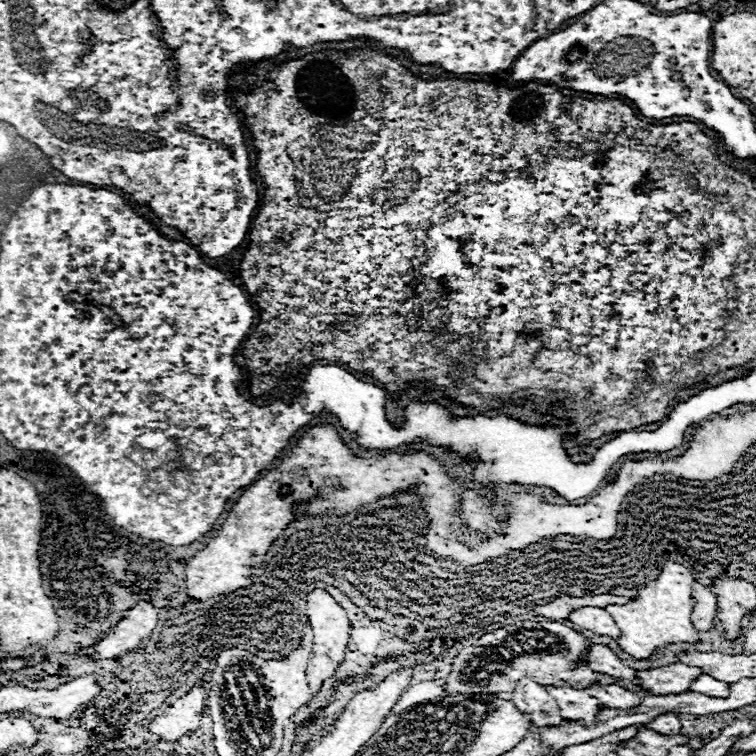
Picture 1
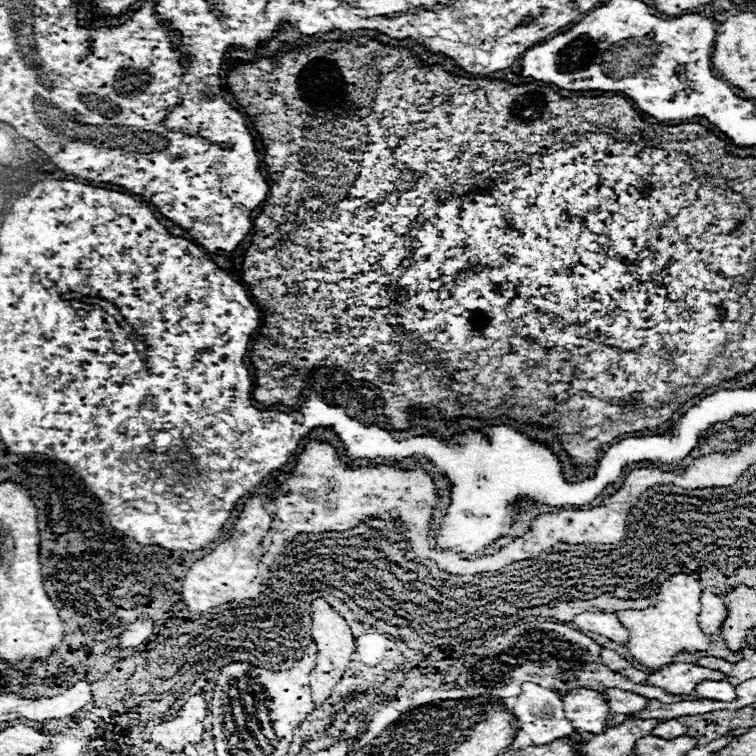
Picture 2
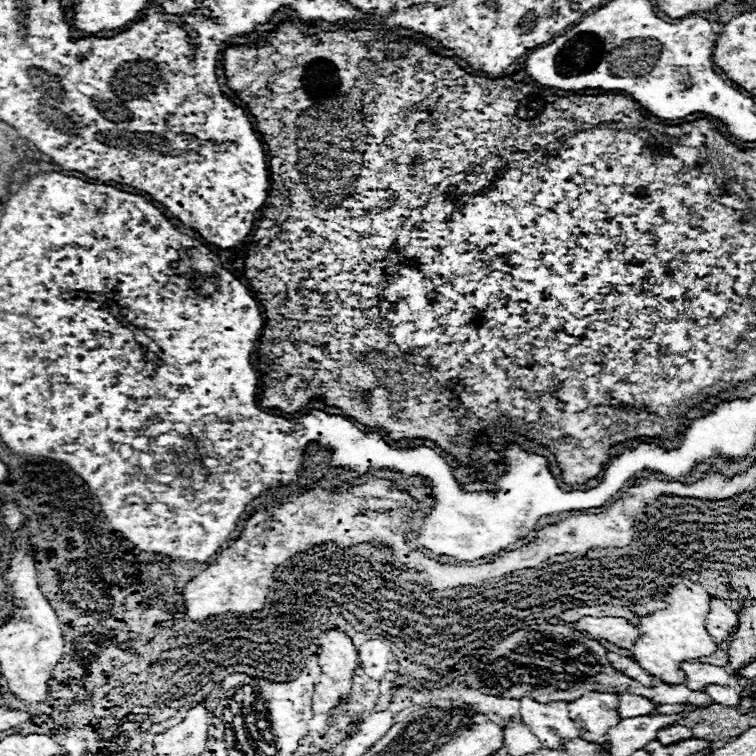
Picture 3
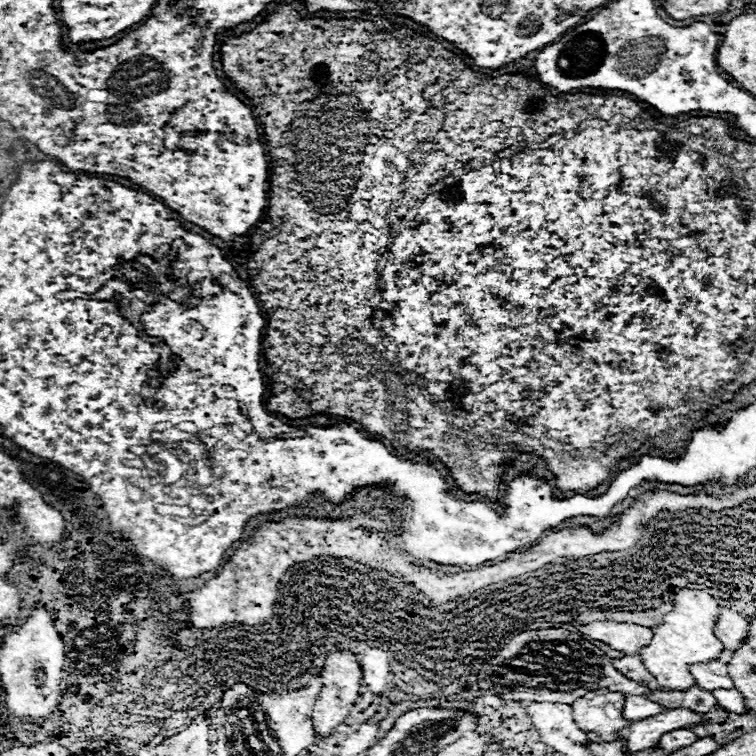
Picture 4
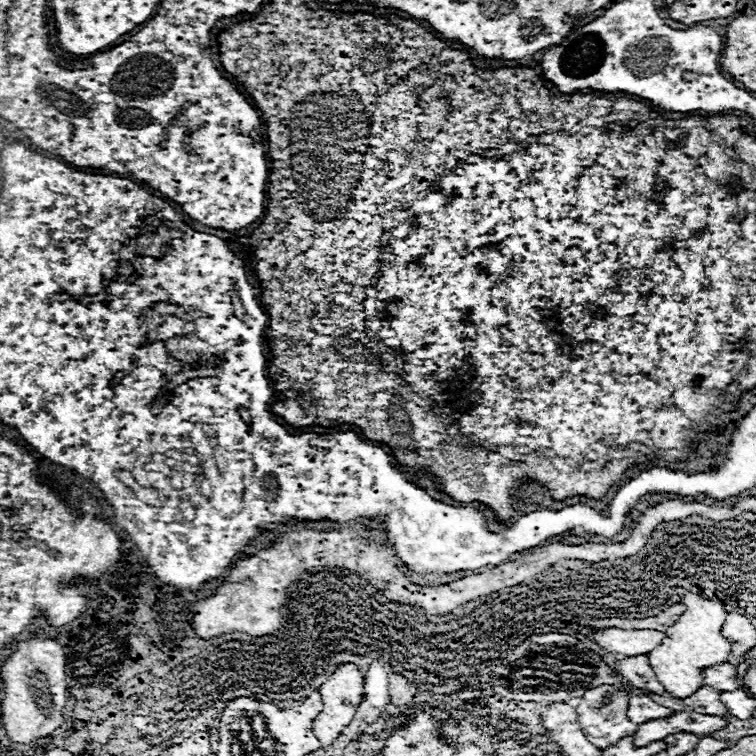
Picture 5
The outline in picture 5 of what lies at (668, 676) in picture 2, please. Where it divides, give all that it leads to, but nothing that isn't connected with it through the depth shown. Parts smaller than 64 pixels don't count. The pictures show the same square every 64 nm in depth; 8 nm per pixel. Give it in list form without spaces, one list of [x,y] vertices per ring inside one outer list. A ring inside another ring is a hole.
[[[722,664],[722,666],[716,666],[712,670],[706,670],[704,672],[704,682],[712,688],[718,688],[722,692],[732,692],[732,690],[738,690],[740,684],[736,680],[736,666],[732,664]]]

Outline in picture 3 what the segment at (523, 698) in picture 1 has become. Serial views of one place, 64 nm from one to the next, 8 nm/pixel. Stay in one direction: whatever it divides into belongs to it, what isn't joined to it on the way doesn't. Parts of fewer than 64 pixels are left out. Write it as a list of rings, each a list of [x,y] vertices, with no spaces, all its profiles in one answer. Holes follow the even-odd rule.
[[[532,698],[520,700],[520,714],[530,732],[538,738],[544,748],[564,748],[564,740],[580,738],[580,730],[568,716],[566,702],[540,704]]]

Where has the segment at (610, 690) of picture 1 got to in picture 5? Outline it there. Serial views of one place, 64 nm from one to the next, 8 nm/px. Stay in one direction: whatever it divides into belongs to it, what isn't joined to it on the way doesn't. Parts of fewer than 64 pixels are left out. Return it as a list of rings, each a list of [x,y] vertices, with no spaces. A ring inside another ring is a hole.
[[[632,696],[628,700],[628,718],[636,724],[644,724],[656,718],[668,718],[674,712],[662,704],[656,704],[650,696]]]

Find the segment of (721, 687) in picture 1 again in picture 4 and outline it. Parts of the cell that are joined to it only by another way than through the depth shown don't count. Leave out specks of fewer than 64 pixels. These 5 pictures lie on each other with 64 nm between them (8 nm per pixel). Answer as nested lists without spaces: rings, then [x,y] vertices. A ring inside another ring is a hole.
[[[732,688],[732,690],[716,690],[716,692],[712,692],[714,696],[716,696],[716,700],[718,700],[718,704],[722,706],[722,708],[726,708],[726,710],[730,710],[730,712],[734,712],[734,714],[746,714],[748,712],[748,708],[746,708],[746,700],[744,700],[744,696],[736,690],[736,688]]]

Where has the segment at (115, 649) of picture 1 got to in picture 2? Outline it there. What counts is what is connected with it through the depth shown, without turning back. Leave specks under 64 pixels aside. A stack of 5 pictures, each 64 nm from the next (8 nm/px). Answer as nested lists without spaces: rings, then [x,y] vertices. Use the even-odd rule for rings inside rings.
[[[140,618],[136,624],[130,624],[124,634],[120,636],[120,646],[118,648],[134,648],[138,644],[142,644],[152,632],[152,622],[148,622],[146,618]]]

